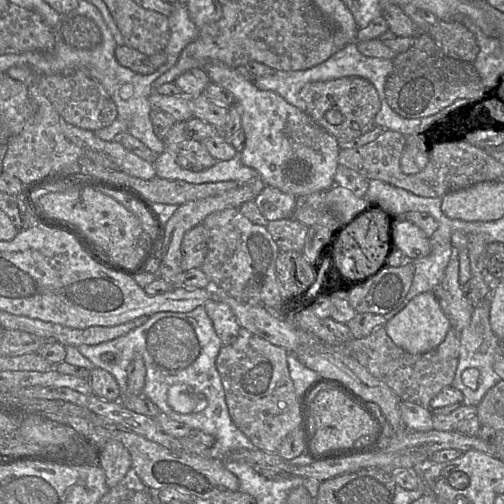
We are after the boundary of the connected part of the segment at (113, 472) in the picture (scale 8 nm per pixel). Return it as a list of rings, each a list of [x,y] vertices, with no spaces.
[[[109,440],[101,447],[97,465],[100,466],[106,478],[109,489],[123,481],[131,468],[131,456],[123,444]]]

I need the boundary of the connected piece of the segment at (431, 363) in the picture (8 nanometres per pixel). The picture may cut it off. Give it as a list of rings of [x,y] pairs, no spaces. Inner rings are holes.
[[[385,327],[375,328],[367,337],[344,343],[344,351],[356,359],[375,378],[384,382],[401,401],[423,408],[444,388],[451,386],[459,361],[461,331],[451,327],[443,342],[424,354],[410,354],[398,347],[387,335]]]

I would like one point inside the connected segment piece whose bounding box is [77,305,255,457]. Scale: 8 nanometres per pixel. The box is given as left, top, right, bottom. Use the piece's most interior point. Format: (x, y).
(179, 349)

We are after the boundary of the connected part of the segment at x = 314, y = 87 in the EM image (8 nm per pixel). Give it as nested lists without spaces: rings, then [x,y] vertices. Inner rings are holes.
[[[342,77],[323,82],[310,82],[299,92],[300,98],[306,104],[306,114],[338,142],[351,141],[367,132],[374,125],[374,117],[381,108],[381,102],[374,85],[362,77]],[[328,111],[335,111],[341,116],[339,124],[326,119]]]

